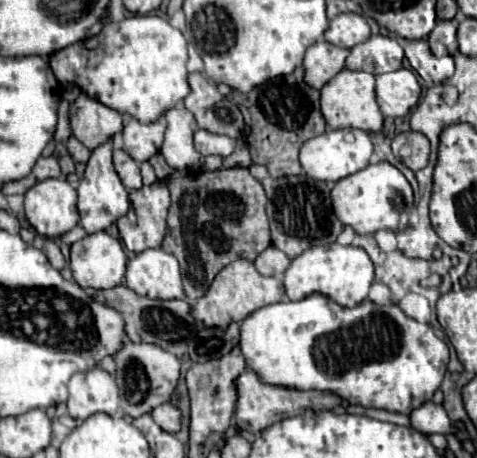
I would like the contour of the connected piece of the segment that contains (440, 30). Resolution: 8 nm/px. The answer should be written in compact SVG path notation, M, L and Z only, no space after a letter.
M439 20L432 34L428 36L430 48L436 56L444 56L446 52L453 55L458 50L457 29L451 20Z

